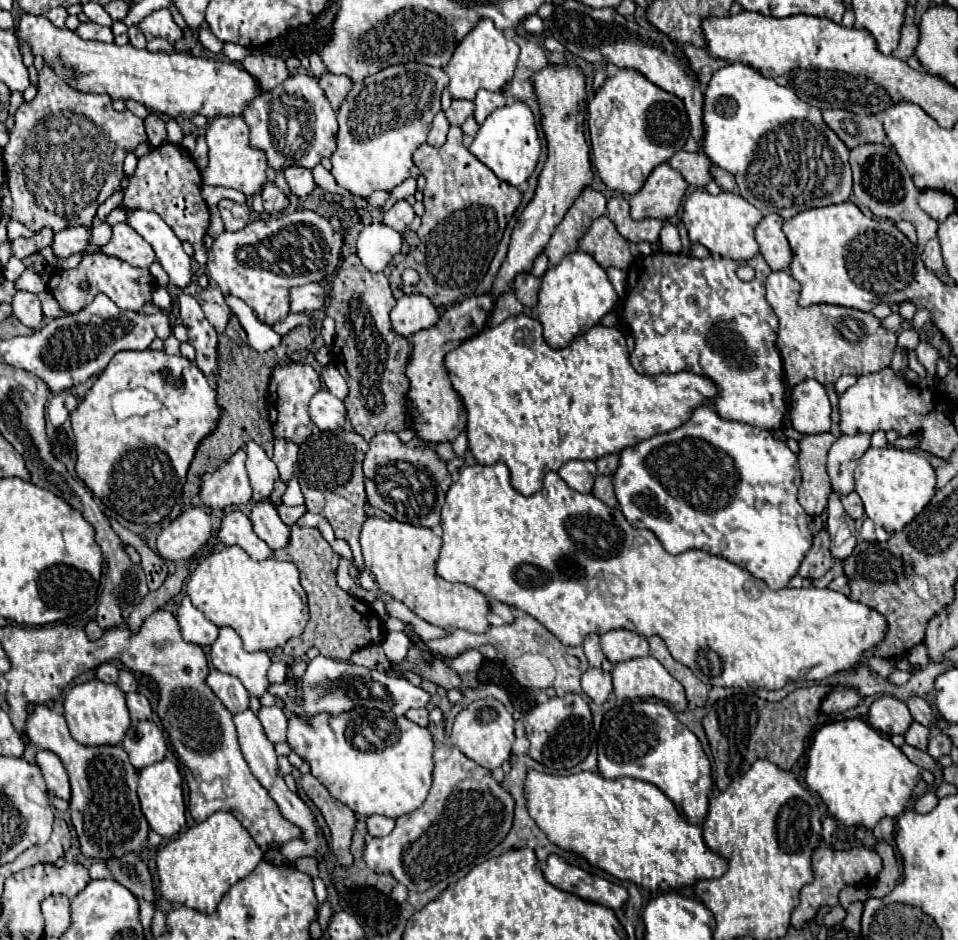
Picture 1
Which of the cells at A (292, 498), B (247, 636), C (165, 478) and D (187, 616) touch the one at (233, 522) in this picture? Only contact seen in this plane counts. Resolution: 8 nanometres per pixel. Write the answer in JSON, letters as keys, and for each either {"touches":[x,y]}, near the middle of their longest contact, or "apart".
{"A":"apart","B":{"touches":[248,553]},"C":"apart","D":"apart"}

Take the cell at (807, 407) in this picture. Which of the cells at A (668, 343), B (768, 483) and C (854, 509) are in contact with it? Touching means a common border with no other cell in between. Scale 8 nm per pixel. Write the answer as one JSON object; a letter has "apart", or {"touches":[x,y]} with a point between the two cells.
{"A":{"touches":[788,403]},"B":"apart","C":"apart"}

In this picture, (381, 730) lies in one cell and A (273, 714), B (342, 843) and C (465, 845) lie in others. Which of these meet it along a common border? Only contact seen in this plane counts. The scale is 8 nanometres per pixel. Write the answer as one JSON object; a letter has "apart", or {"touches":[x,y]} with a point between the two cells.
{"A":{"touches":[287,728]},"B":{"touches":[334,797]},"C":{"touches":[429,788]}}

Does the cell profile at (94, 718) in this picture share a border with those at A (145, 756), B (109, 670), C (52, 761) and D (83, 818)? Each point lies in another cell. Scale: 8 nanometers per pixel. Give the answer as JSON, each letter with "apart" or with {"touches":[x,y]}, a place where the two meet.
{"A":{"touches":[125,732]},"B":{"touches":[105,682]},"C":"apart","D":{"touches":[82,743]}}

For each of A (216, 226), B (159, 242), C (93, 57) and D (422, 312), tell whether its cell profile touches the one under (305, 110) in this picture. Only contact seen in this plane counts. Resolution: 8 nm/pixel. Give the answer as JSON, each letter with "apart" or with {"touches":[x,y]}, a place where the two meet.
{"A":"apart","B":"apart","C":{"touches":[249,101]},"D":"apart"}

